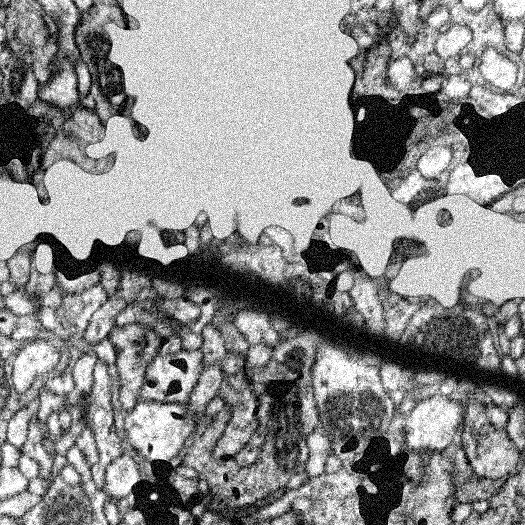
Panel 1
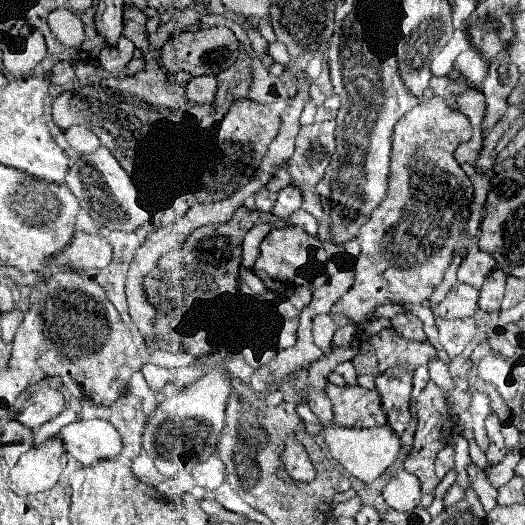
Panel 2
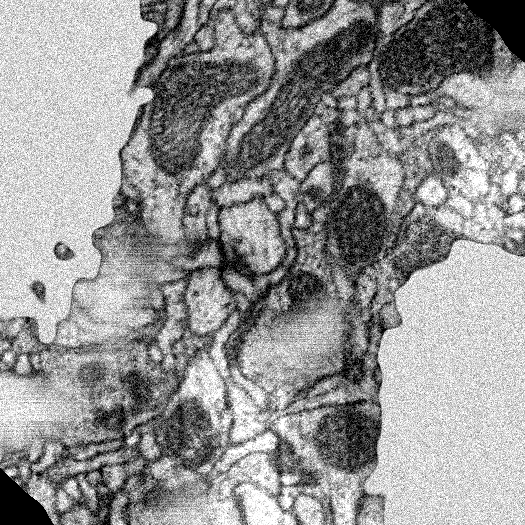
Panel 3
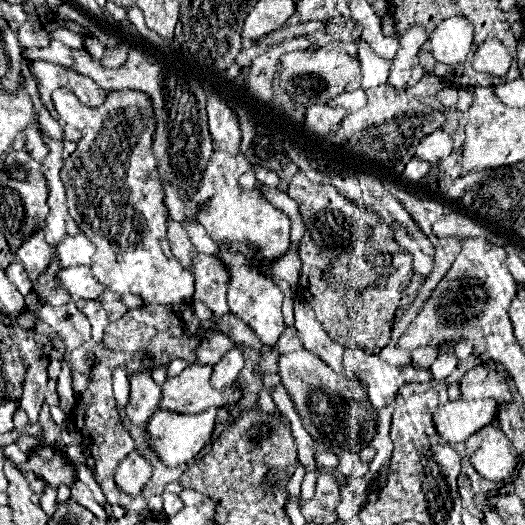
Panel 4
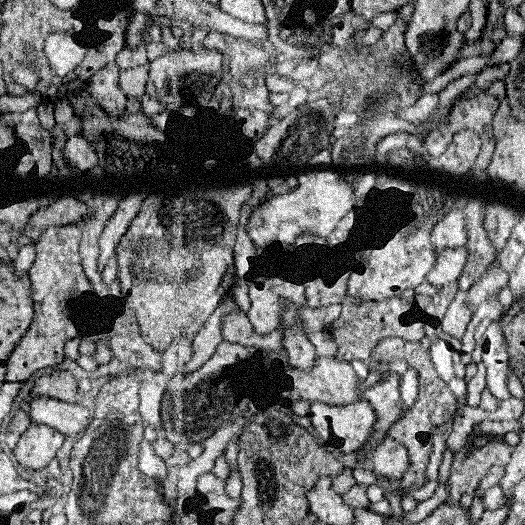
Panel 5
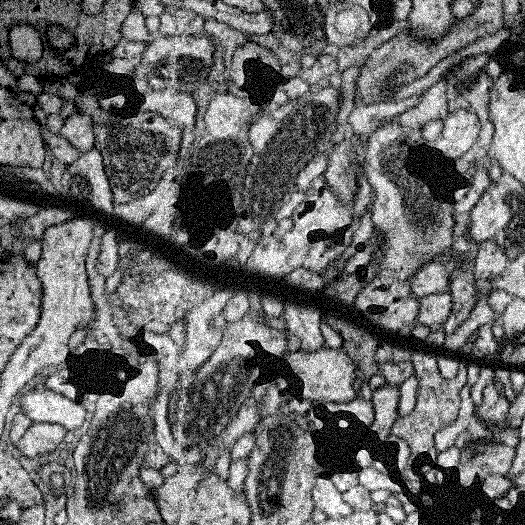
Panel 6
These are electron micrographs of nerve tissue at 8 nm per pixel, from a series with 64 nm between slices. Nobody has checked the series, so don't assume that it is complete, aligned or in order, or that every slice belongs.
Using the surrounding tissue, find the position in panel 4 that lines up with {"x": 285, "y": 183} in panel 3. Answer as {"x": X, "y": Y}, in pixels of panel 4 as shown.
{"x": 234, "y": 166}

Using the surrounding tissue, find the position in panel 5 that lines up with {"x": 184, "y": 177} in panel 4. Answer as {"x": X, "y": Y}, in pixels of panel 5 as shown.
{"x": 351, "y": 181}

